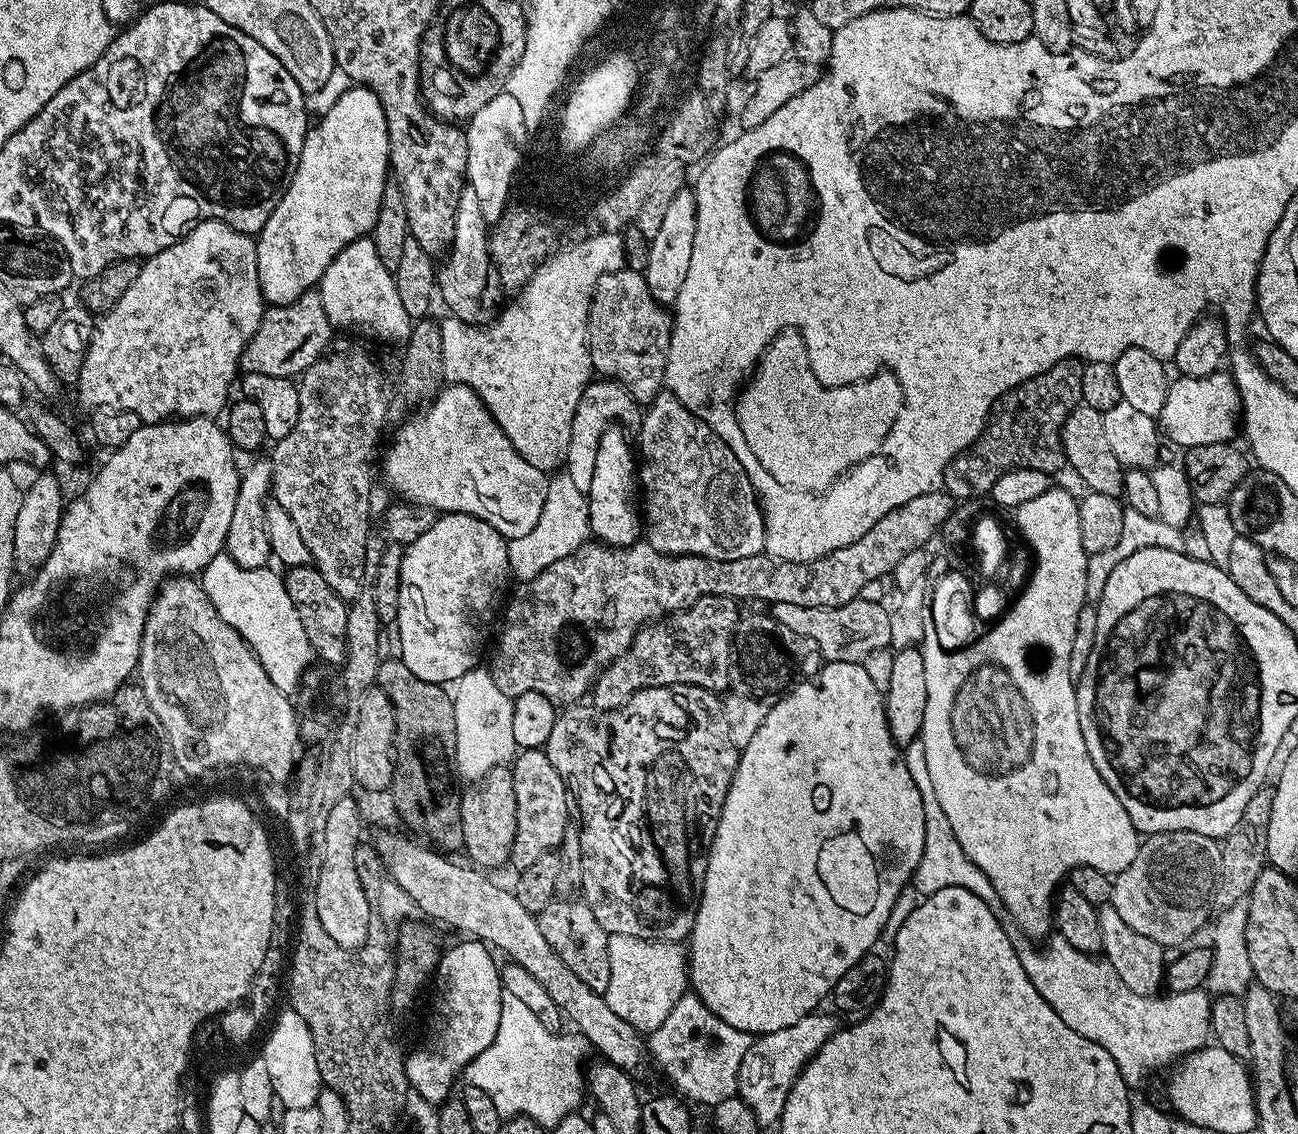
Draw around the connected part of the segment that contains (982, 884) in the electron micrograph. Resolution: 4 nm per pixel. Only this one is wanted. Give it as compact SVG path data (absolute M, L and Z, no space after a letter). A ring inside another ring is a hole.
M919 738L903 749L906 770L910 770L910 778L914 778L914 786L918 786L918 794L922 794L922 814L926 814L926 842L922 842L922 858L916 867L910 881L911 887L920 893L921 897L938 894L938 890L946 890L950 886L958 886L970 890L970 894L978 894L994 915L1005 915L1004 903L998 898L994 886L990 886L990 878L966 858L962 846L958 846L958 838L954 838L954 830L950 827L950 818L938 806L938 794L934 794L934 786L930 783L930 770L926 770L926 750Z

